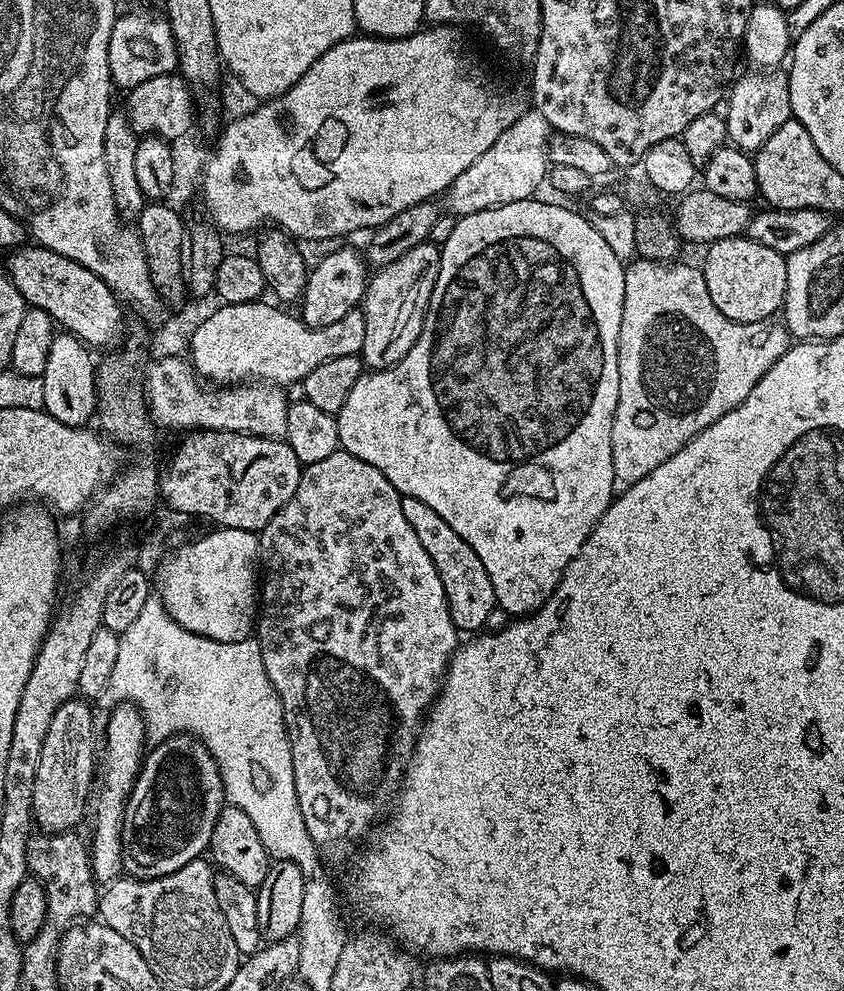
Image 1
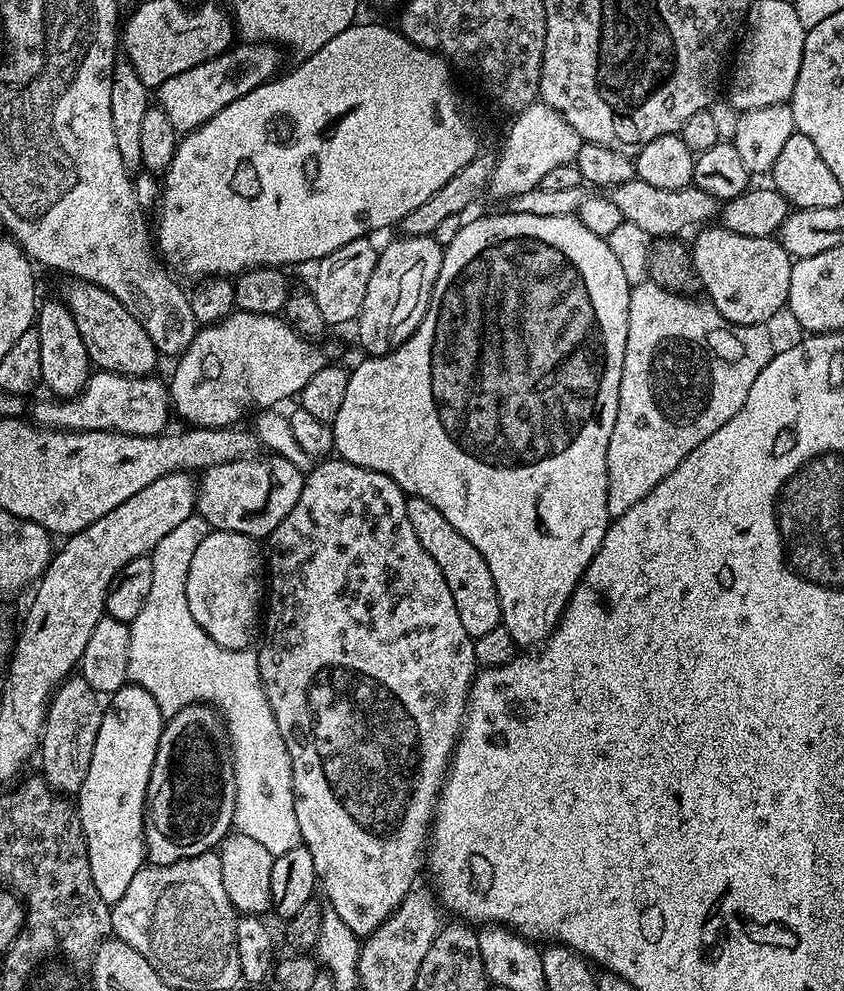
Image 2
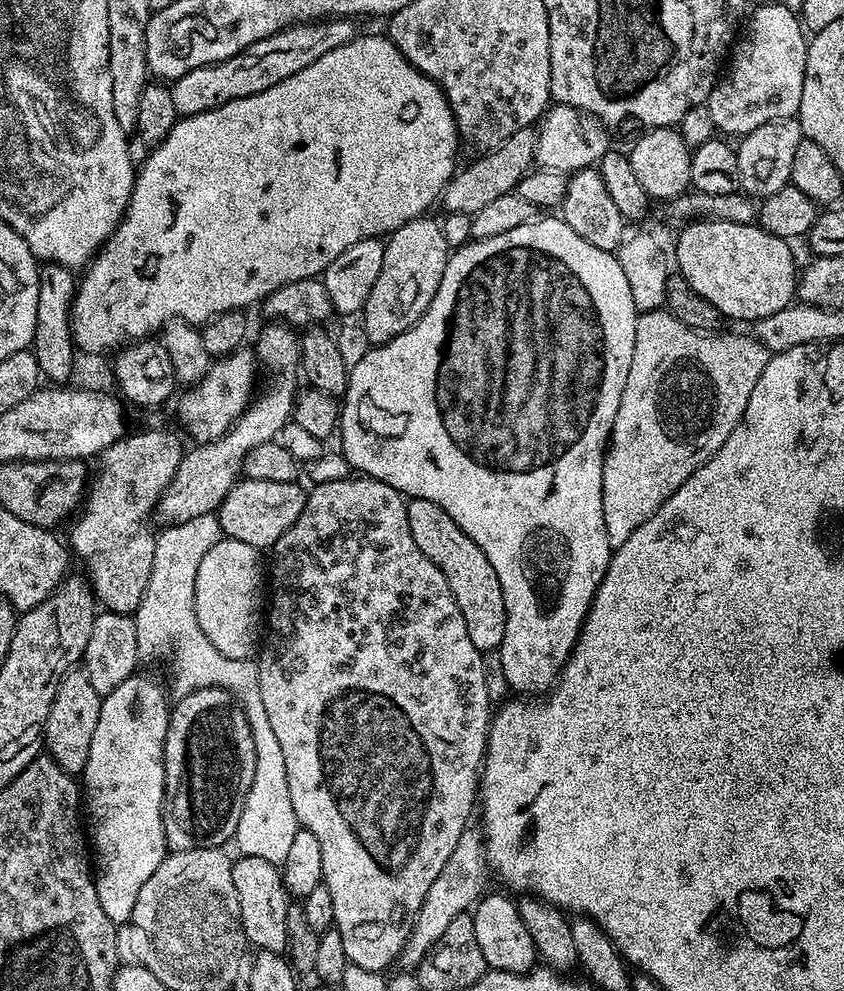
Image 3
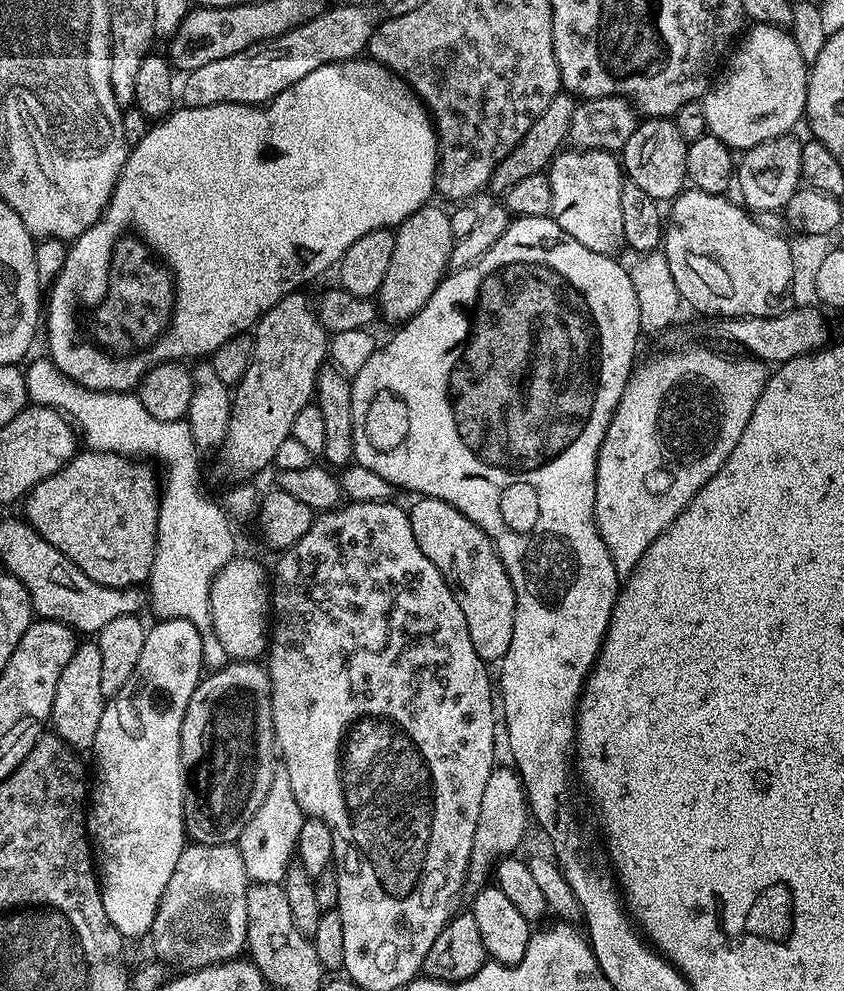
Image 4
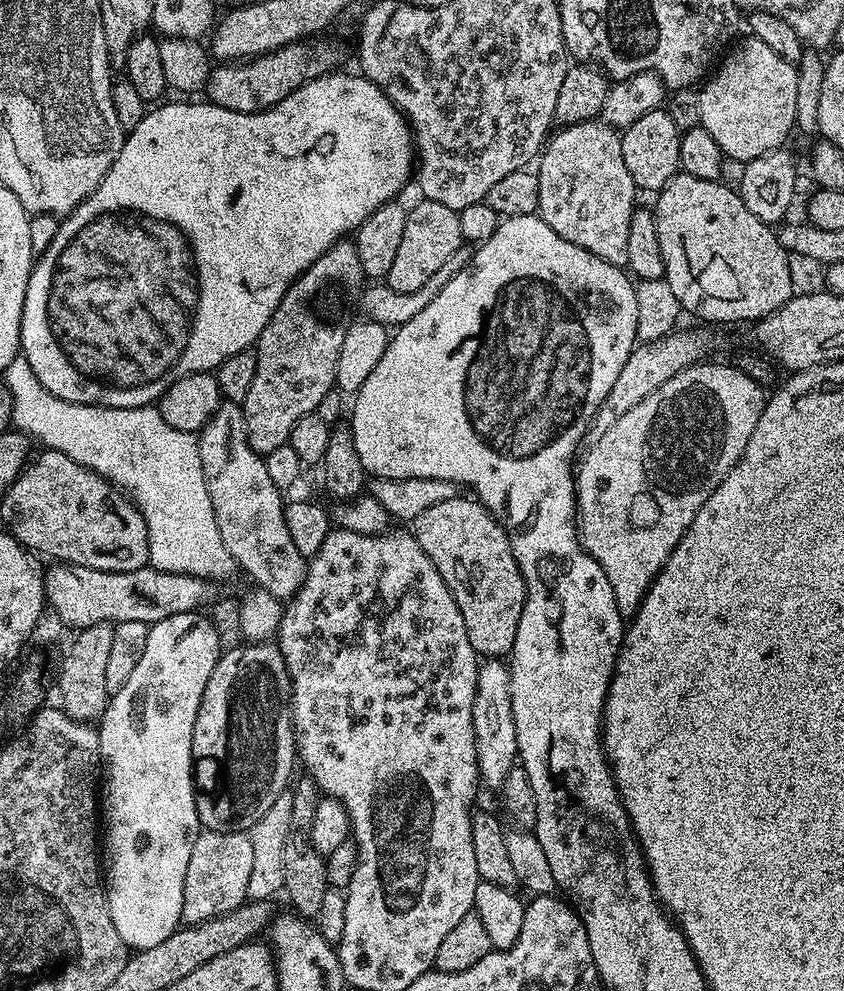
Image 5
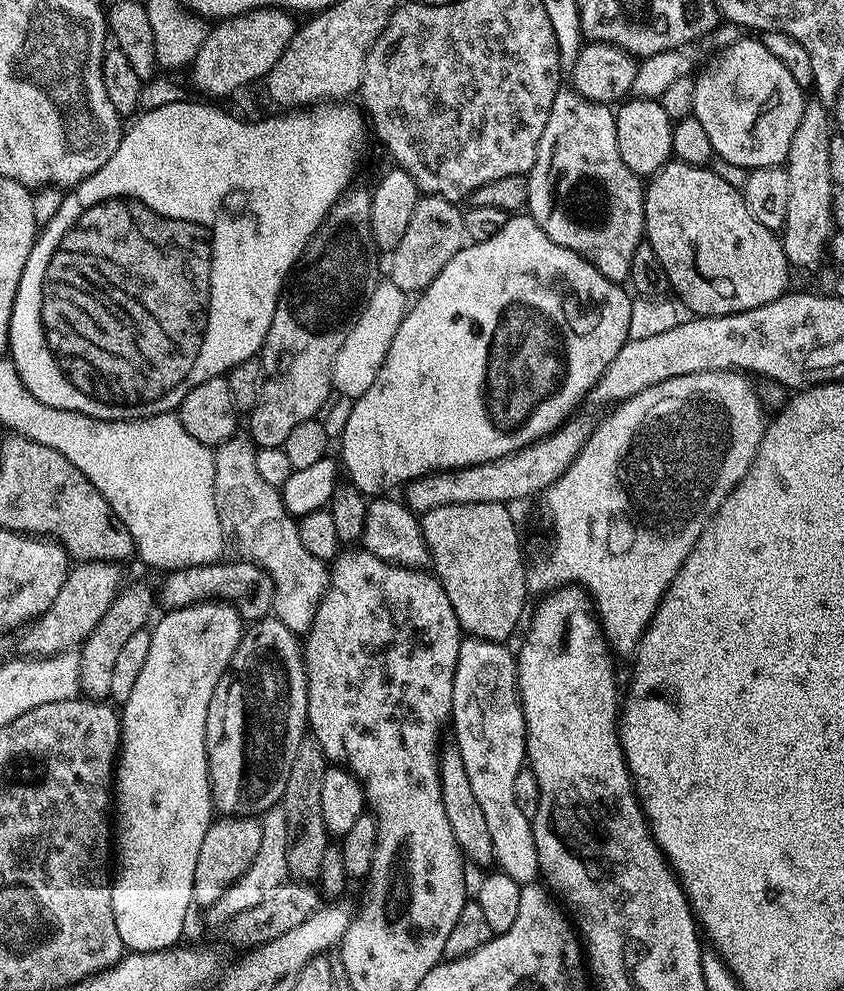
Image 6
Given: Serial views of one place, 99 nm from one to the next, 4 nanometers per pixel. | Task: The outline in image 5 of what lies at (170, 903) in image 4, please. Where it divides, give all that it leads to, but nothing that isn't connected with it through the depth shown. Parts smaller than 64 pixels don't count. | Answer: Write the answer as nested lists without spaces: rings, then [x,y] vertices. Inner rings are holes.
[[[201,831],[194,842],[194,854],[190,854],[190,866],[186,868],[186,886],[182,898],[182,920],[185,925],[196,925],[216,916],[226,915],[245,903],[248,896],[250,870],[254,870],[254,846],[248,832]]]

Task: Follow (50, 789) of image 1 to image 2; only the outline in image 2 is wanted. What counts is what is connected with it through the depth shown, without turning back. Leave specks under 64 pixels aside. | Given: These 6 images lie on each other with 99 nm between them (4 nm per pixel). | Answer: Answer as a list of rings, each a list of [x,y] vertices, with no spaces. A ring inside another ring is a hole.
[[[79,674],[69,675],[49,699],[44,730],[40,734],[39,771],[57,794],[79,793],[82,782],[86,782],[86,770],[90,770],[90,757],[94,755],[94,742],[98,739],[98,726],[102,726],[104,717],[105,705],[102,700],[100,704],[100,700],[98,693]]]

